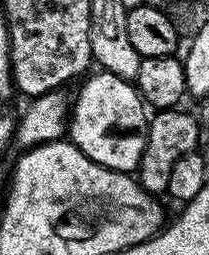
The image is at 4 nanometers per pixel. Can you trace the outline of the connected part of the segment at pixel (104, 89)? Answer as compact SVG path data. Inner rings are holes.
M103 69L95 73L97 75L89 74L79 84L80 92L77 93L76 99L74 95L74 102L70 107L67 134L77 149L86 153L86 157L90 157L98 165L125 173L135 172L146 149L150 118L146 104L129 80Z

